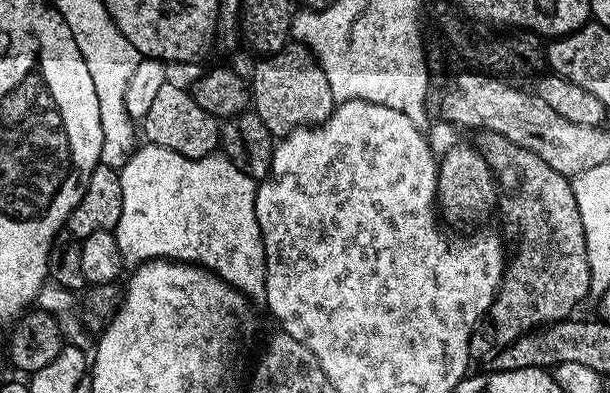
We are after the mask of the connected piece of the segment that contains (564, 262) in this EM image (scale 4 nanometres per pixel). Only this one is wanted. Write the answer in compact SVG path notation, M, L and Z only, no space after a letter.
M491 133L481 136L478 146L484 153L484 160L491 165L499 190L512 198L516 206L516 219L520 222L520 244L516 247L516 256L507 260L504 280L500 282L496 299L490 305L486 318L479 324L478 338L474 343L475 350L477 347L480 351L492 351L495 347L507 348L515 339L541 325L569 318L575 312L572 310L583 301L584 294L589 294L592 274L586 257L582 219L578 217L578 201L574 201L569 176L550 169L542 157L514 145L506 137Z

